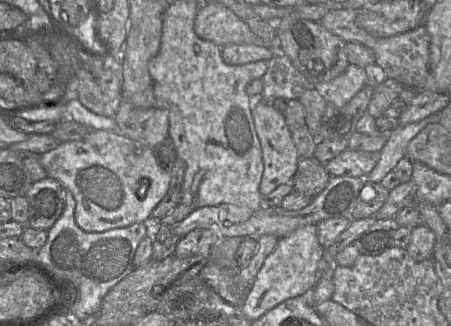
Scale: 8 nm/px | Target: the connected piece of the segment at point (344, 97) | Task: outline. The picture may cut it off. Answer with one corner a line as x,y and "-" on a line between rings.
349,63
344,72
320,88
328,103
343,107
367,84
365,69

